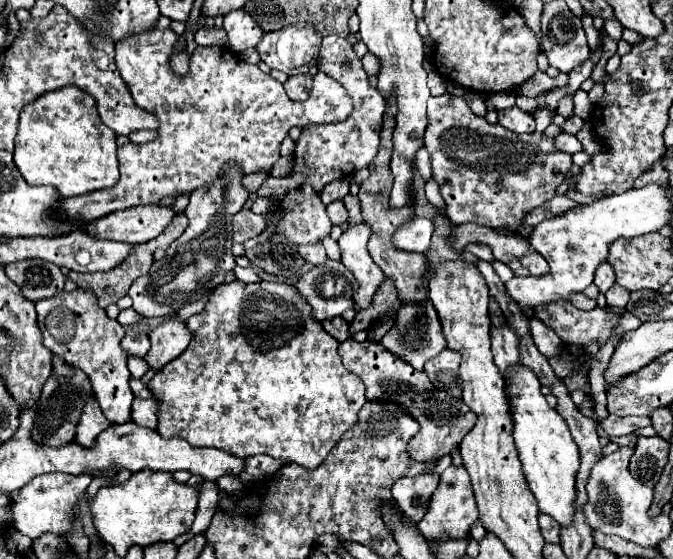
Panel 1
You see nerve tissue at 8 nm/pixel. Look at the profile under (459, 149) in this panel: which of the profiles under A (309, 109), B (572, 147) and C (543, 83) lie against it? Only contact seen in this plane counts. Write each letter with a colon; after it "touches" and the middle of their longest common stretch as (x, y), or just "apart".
A: apart
B: touches (561, 150)
C: apart

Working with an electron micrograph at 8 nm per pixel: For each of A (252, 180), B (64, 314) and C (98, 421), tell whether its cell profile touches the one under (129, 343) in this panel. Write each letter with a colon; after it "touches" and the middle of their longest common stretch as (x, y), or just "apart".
A: apart
B: touches (121, 343)
C: apart

